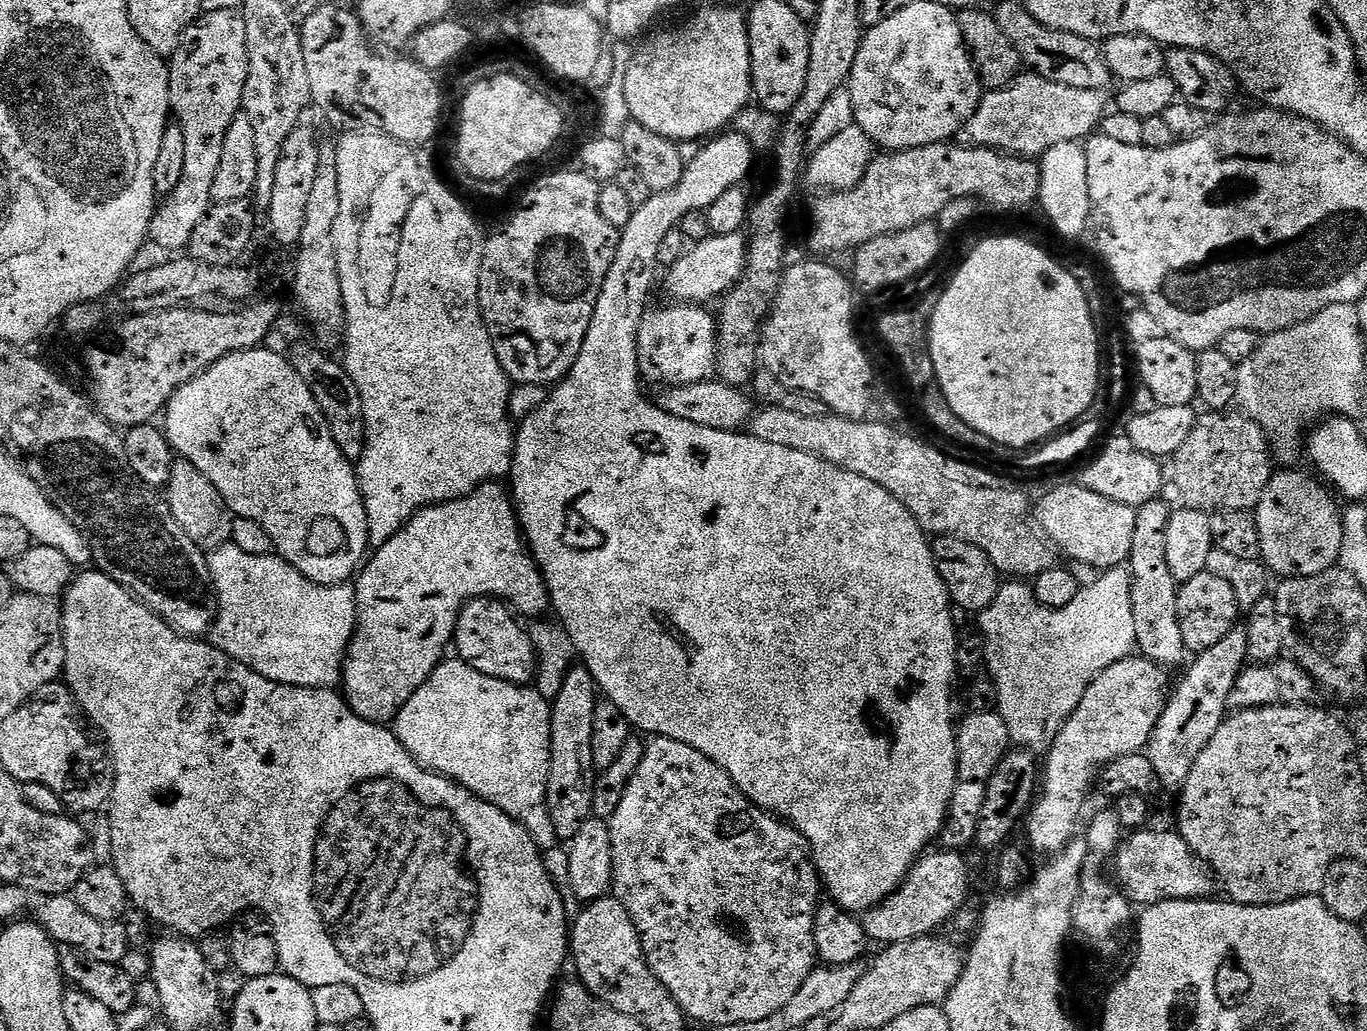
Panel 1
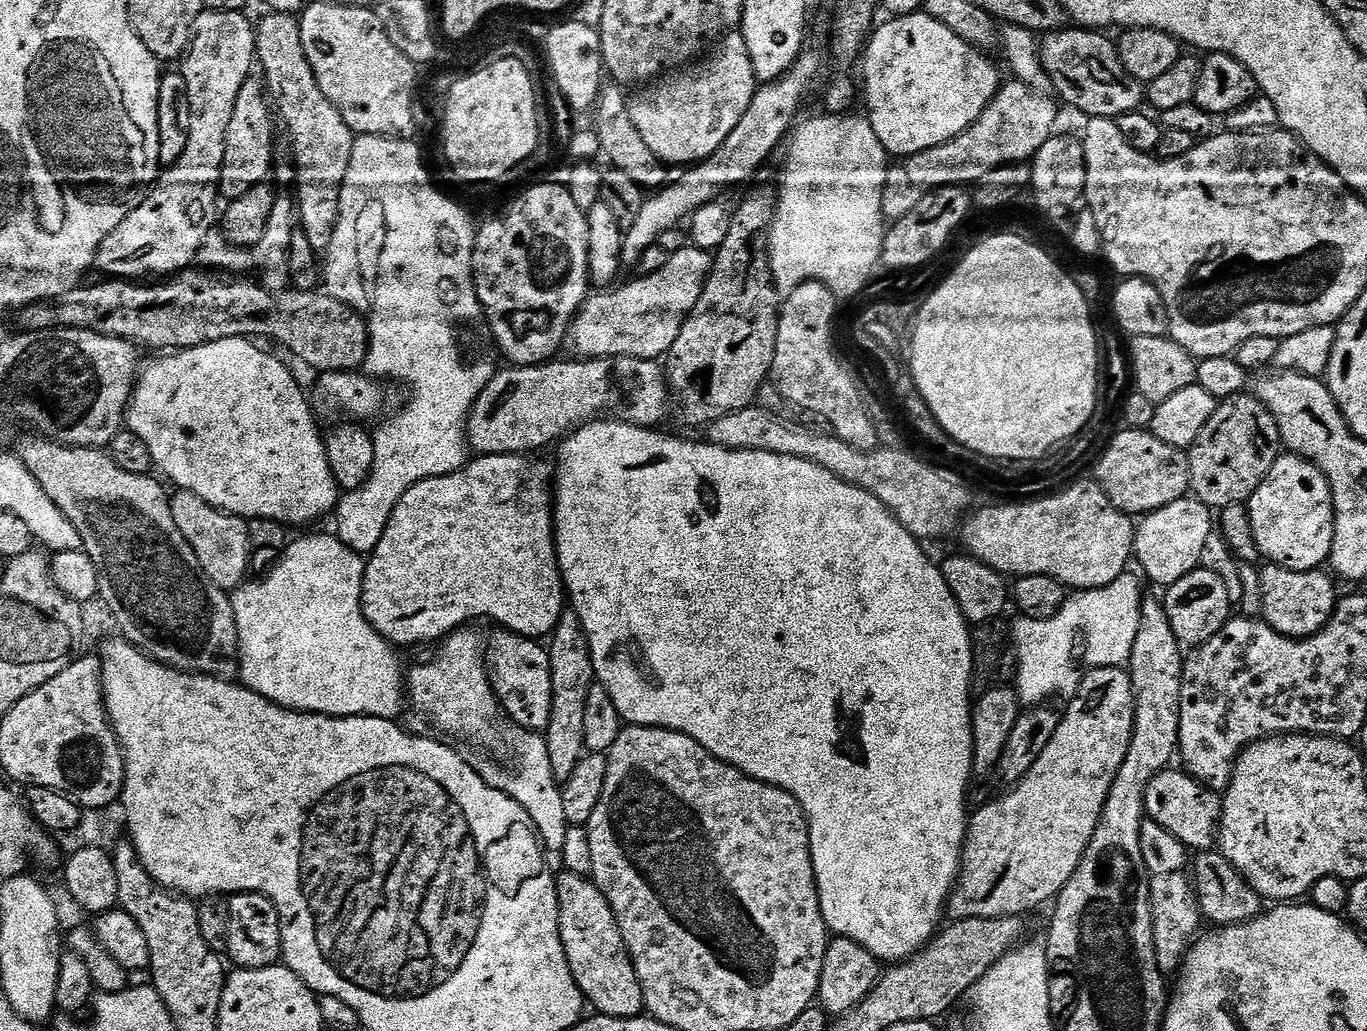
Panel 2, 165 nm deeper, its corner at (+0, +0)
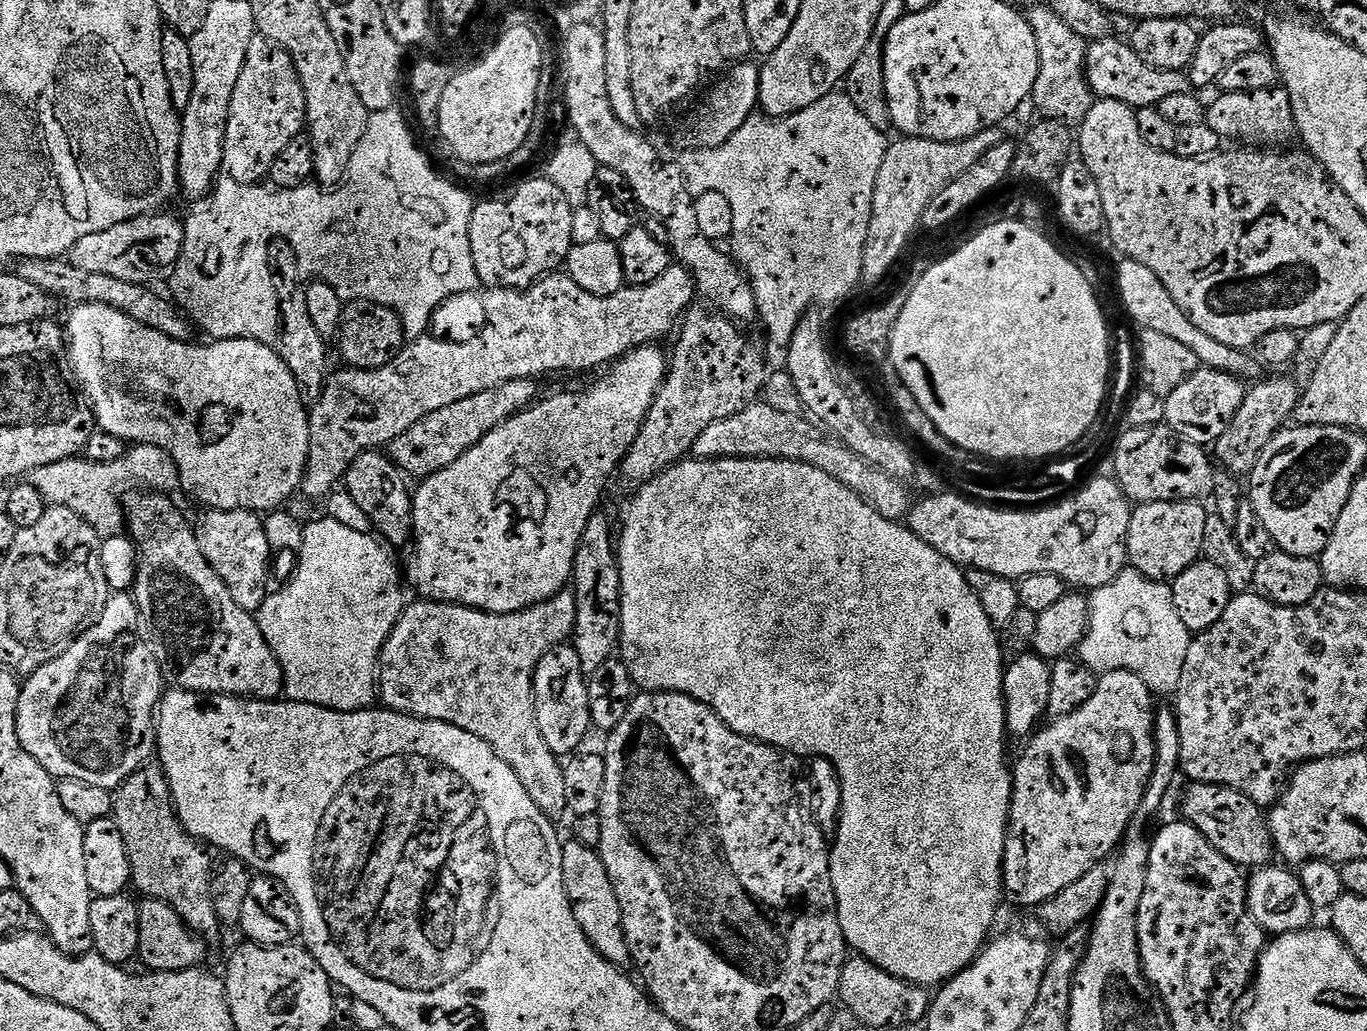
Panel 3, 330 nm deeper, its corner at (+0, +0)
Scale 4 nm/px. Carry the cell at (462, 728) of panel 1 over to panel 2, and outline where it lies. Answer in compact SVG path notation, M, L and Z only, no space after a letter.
M528 734L525 737L520 744L520 761L517 762L513 772L503 772L502 769L488 764L482 768L482 775L487 784L514 798L514 802L518 802L518 806L522 806L522 810L530 814L545 849L549 853L558 854L562 846L566 846L566 834L570 827L566 818L566 809L562 807L562 788L550 766L547 739L540 734Z

